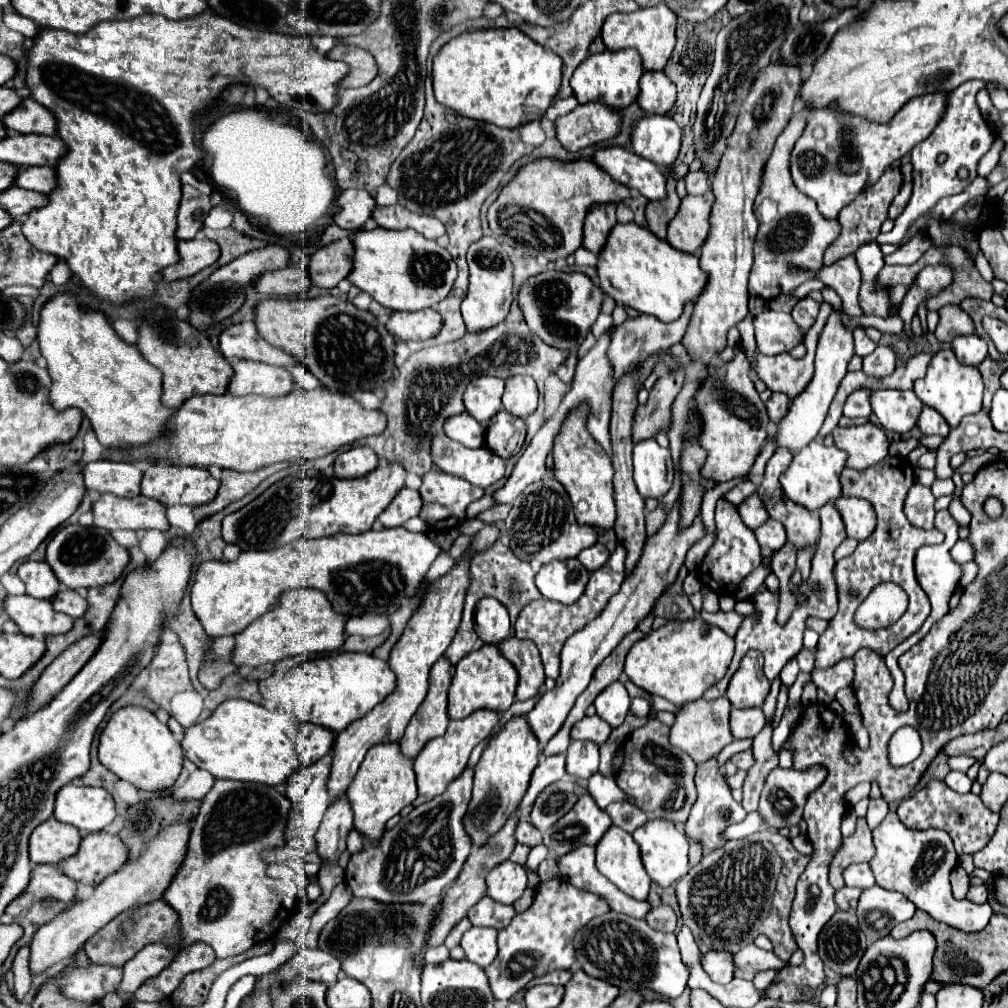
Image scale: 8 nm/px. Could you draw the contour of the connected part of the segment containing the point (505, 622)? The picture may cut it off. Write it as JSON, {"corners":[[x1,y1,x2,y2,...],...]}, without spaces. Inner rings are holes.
{"corners":[[482,598,476,604,474,628,486,644,498,644,510,636,508,610,496,598]]}

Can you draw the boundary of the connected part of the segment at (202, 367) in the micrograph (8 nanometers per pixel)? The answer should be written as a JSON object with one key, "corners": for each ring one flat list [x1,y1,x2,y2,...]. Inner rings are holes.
{"corners":[[156,306,142,314,138,324,140,354,162,372,162,404,178,408,186,398,196,394,224,394,232,376,232,366,218,354,206,334,180,320,170,308]]}

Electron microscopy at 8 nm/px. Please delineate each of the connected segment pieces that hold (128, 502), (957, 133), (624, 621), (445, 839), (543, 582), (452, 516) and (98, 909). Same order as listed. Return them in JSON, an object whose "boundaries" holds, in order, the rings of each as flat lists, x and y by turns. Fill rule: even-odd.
{"boundaries":[[[102,494,94,504,92,504,92,514,94,514,94,526,106,528,106,530,168,530,170,524,166,520,166,508,152,500,134,496,134,498,120,498,112,494]],[[964,82,962,86,958,86,956,90,950,92,948,98,948,108,944,112,944,118,940,120,940,124,934,128,934,132,920,142,914,150,912,150,912,166,914,166,914,194,908,202,908,206,904,208,904,212,894,220,894,228,888,234,880,234,876,238,878,244,892,244,892,246,900,246,902,240,908,234,908,228,920,218,920,216,928,216,930,210,946,196,954,196,964,192,966,186,970,186,970,182,978,176,976,166,980,162,980,158,992,148,996,134,992,132,990,124,984,120,978,104,976,104,976,92,984,88,984,82],[946,154,946,162,938,162,938,156],[958,168,968,168,970,176,966,182,962,182,956,176]],[[680,498,674,502,674,506,670,508,670,514,664,522,664,526,646,542,644,552,640,556,640,562,634,566,632,572,626,574,622,588,618,594,614,594,608,602,608,606,602,610,602,614,588,624,584,630,576,632,572,638,568,638,568,642,562,648,562,666,560,666,560,676,556,680,556,688,550,690,550,694,544,694,544,698,540,698,536,702,536,706,526,714,538,742,544,746,564,724,570,708,574,706,576,698,584,692,584,688,588,686,596,666,618,646,620,640,632,632,636,628,636,624,650,614,656,598,666,590,668,584,674,582,678,568,684,564,684,556,686,552,704,538,706,534,706,526,702,522,702,514,698,514,694,518,694,522,686,528,680,526,680,508,682,502]],[[464,770,464,774,456,778,456,782,452,782,442,796,436,796,422,806,416,806,408,816,400,818,400,822,392,830,386,830,378,838,378,842,364,838,362,834,364,848,350,856,346,868,346,884,352,890,352,894,358,898,372,898,376,902,406,902,406,904,412,902,424,904,428,898,440,896,444,888,456,880,472,848,472,840,464,830,464,816,468,812,470,794,472,794,472,770]],[[578,558,552,560,550,564,544,564,536,574,536,586,542,596,562,604,576,602,584,594,586,582,588,570,580,564]],[[432,468,422,476,420,486,422,510,420,518,428,524,430,530,450,530,456,528,466,514,466,506,484,496,482,488,476,488,462,478,444,474,438,468]],[[180,822,176,826,170,826,168,830,164,830,164,834,158,834,156,840,148,842,144,854,136,862,124,864,118,872,102,880,96,886,92,898,74,900,74,904,68,910,60,912,54,920,40,926,30,944,30,964,28,964,30,976,32,978,42,976,56,962,70,958,92,934,96,934,116,914,132,906,140,906,144,902,152,902,154,898,160,898,168,890,172,878,178,872,178,866,186,854,188,838,190,838,190,822,184,822,184,824]]]}

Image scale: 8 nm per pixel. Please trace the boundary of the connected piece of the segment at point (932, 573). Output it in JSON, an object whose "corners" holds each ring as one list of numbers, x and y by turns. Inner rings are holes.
{"corners":[[948,510,936,512,936,524,942,524,942,534,946,536,944,542,942,542,942,544,934,544,934,546,922,546,922,548,918,548,916,558,914,558,916,580,918,580,918,584,922,586,922,590,928,594,930,604,932,604,932,612,930,612,930,616,926,618,926,622,922,624,922,628,920,628,918,632,914,632,910,638,906,638,898,648,894,648,894,650,886,656,886,664,890,664,890,666,898,666,898,658,900,658,906,650,910,650,920,638,924,638,924,636,928,634,930,626,932,626,936,620,940,620,940,618,948,612,948,600,950,600,950,596,952,596,952,592,954,592,954,586,956,586,958,580,960,580,960,566,958,566,958,564,952,560,952,556,950,556,950,548,952,548,952,546,956,544,956,540,958,540,958,524,956,524,956,520,950,516]]}

